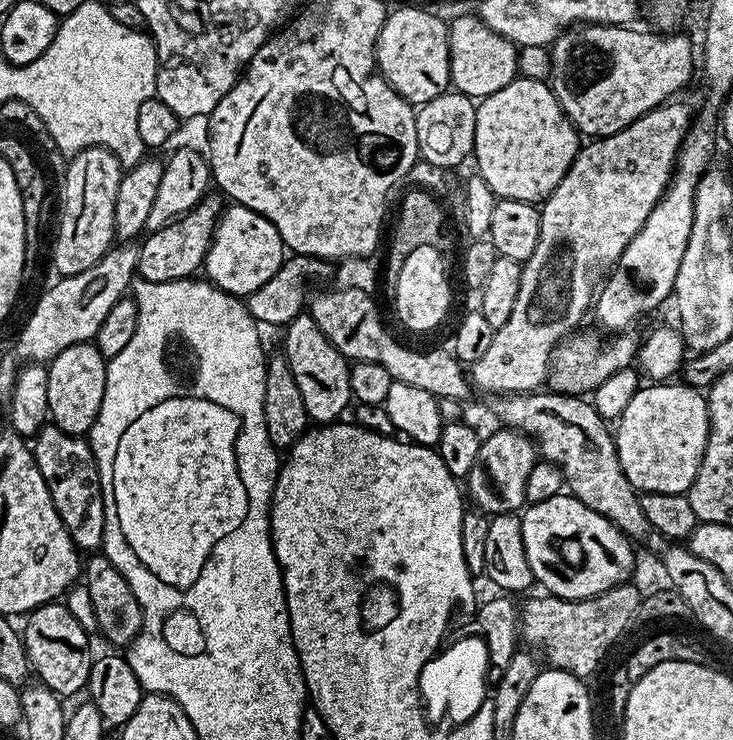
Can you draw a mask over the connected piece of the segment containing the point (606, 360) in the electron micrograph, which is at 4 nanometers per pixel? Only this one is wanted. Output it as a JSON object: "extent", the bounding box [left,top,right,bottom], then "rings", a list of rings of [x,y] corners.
{"extent":[547,330,638,396],"rings":[[[577,330],[571,336],[567,336],[553,352],[547,378],[551,391],[565,396],[591,393],[620,368],[629,367],[637,359],[638,340],[628,336],[632,334],[616,334],[608,338],[612,340],[606,341],[599,336],[601,335],[599,331],[596,331],[597,333],[584,331]]]}

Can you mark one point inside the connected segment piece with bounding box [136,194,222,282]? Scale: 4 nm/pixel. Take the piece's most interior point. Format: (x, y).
(176, 251)

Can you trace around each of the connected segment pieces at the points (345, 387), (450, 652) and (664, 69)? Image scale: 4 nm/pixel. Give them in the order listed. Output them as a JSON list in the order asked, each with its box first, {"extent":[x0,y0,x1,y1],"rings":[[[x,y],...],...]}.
[{"extent":[282,314,353,426],"rings":[[[310,314],[296,316],[285,332],[288,333],[284,336],[282,355],[294,374],[294,382],[298,382],[298,390],[302,390],[309,421],[320,426],[339,421],[348,400],[353,399],[349,361],[330,343],[326,334],[318,330],[318,322],[314,322]]]},{"extent":[419,634,490,724],"rings":[[[473,634],[473,636],[462,637],[448,648],[443,647],[428,660],[419,675],[419,690],[421,704],[424,705],[425,716],[429,721],[437,722],[436,720],[440,720],[446,715],[448,719],[452,720],[451,723],[457,724],[475,719],[480,714],[488,698],[488,686],[486,690],[486,674],[490,672],[488,656],[489,651],[486,650],[484,638]]]},{"extent":[550,24,692,138],"rings":[[[585,24],[583,26],[573,26],[560,33],[557,40],[552,41],[550,51],[552,53],[552,75],[550,77],[550,87],[553,94],[558,98],[562,110],[570,118],[570,122],[575,126],[577,132],[588,138],[599,138],[609,136],[626,126],[630,126],[642,114],[654,110],[660,104],[667,104],[692,80],[692,44],[684,36],[672,36],[676,34],[660,34],[655,36],[652,32],[639,32],[636,26],[621,26],[619,24]]]}]

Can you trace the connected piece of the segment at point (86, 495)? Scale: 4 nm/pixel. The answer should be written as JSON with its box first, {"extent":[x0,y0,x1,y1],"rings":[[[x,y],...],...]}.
{"extent":[30,422,104,553],"rings":[[[49,422],[36,433],[30,447],[38,474],[42,474],[46,490],[50,490],[50,502],[54,502],[58,518],[62,518],[62,526],[66,526],[81,553],[95,553],[104,542],[104,495],[91,443],[83,436],[66,434],[66,430]]]}

